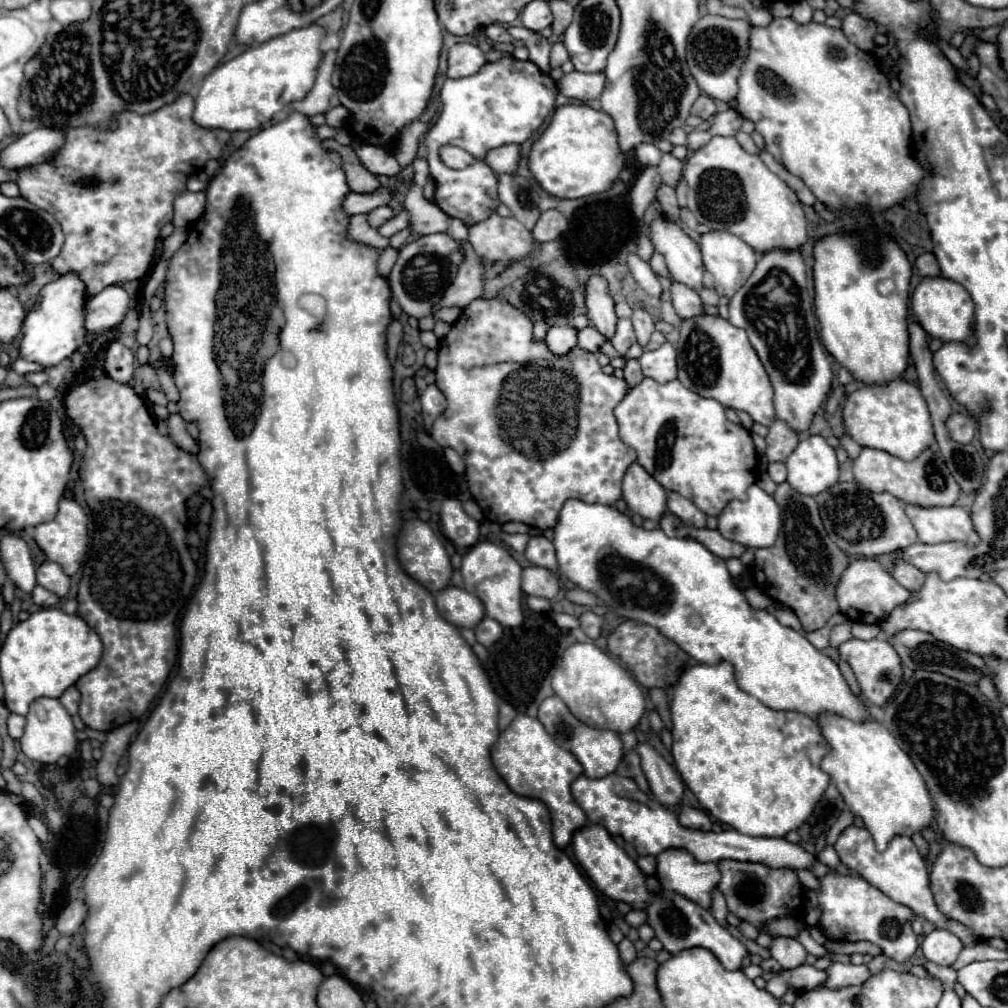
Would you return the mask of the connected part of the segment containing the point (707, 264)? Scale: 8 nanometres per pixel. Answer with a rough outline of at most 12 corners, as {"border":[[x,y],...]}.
{"border":[[728,231],[700,239],[704,269],[728,299],[756,267],[756,251]]}

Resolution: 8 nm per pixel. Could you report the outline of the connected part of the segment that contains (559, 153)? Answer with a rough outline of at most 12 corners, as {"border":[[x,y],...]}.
{"border":[[556,107],[528,169],[548,195],[610,189],[626,155],[610,115]]}

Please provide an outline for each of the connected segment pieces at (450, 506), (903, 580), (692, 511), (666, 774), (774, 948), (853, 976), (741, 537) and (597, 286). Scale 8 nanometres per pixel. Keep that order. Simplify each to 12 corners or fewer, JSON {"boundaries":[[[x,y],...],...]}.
{"boundaries":[[[458,499],[442,503],[444,535],[458,547],[480,537],[478,521],[464,513]],[[892,559],[892,577],[908,591],[920,589],[924,573],[914,565]],[[668,491],[668,511],[684,523],[706,527],[706,515],[690,499]],[[638,743],[642,771],[654,797],[676,807],[680,775],[652,745]],[[774,937],[770,953],[782,969],[806,959],[794,937]],[[834,963],[824,985],[862,985],[872,975],[862,965]],[[758,485],[730,501],[718,531],[744,547],[772,547],[780,507]],[[602,275],[586,281],[590,323],[610,339],[618,317]]]}

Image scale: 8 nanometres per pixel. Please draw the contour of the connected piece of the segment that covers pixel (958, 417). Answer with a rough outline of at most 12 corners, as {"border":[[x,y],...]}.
{"border":[[966,413],[946,419],[950,437],[970,443],[976,435],[974,419]]}

